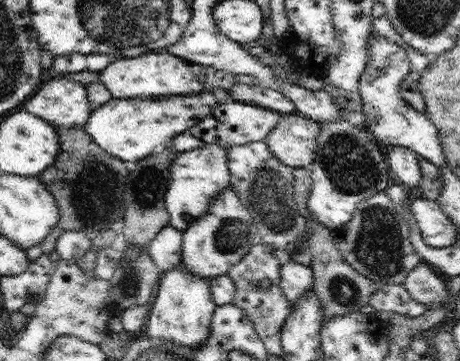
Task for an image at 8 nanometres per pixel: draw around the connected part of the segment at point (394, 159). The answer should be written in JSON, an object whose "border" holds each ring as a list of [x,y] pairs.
{"border":[[[397,145],[387,155],[391,173],[407,190],[415,188],[421,182],[422,174],[418,158],[419,154],[410,148]]]}

